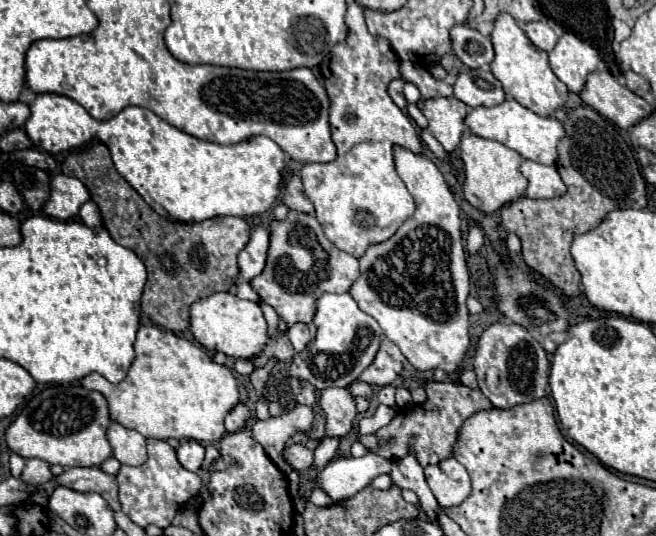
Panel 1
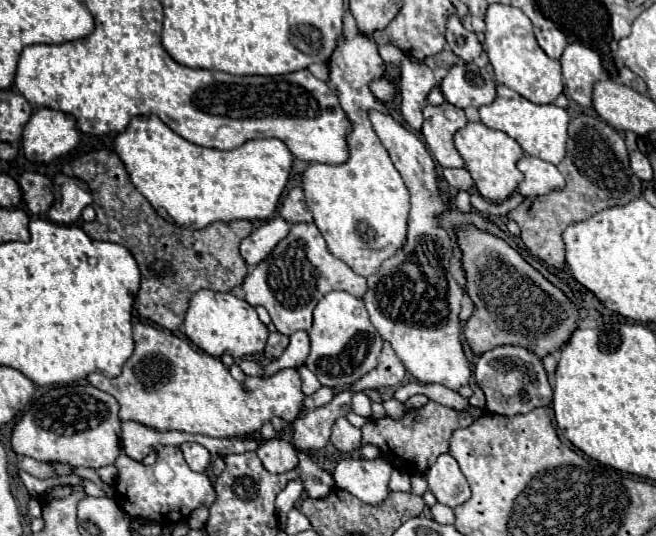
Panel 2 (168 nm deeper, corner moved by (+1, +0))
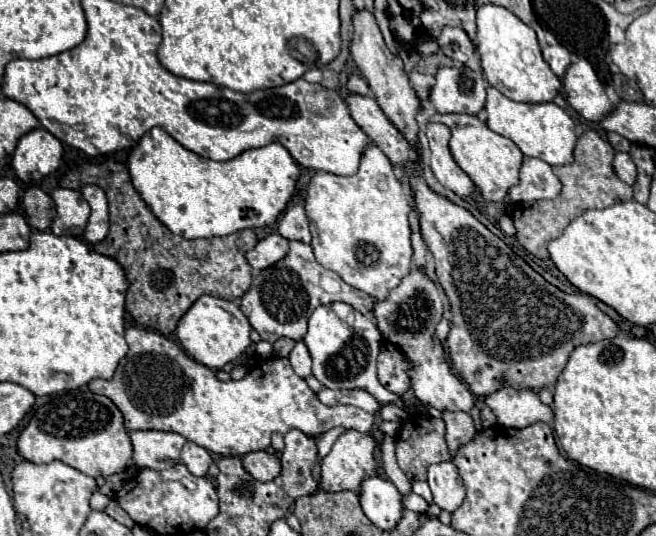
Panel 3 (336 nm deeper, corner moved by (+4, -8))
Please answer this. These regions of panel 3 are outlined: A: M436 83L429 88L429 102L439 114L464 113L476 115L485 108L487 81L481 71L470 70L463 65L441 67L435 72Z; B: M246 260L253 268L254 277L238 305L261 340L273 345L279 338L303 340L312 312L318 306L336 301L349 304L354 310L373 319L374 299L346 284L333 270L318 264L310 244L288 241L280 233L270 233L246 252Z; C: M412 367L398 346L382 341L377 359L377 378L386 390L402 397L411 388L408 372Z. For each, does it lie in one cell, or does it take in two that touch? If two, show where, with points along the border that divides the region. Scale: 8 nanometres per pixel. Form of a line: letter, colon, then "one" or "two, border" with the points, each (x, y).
A: one
B: two, border (289, 241), (287, 253), (283, 257), (271, 265), (254, 272)
C: one

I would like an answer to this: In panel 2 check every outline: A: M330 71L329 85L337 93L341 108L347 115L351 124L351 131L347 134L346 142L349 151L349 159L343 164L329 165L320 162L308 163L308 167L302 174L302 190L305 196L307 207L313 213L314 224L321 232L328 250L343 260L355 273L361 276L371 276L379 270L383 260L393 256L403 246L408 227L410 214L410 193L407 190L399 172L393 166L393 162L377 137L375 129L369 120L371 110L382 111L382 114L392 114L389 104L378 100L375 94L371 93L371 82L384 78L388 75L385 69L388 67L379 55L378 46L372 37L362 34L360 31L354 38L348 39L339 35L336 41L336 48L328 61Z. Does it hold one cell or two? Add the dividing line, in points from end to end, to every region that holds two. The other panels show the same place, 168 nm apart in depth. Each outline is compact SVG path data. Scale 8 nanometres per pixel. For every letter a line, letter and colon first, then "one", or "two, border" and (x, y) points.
A: one

